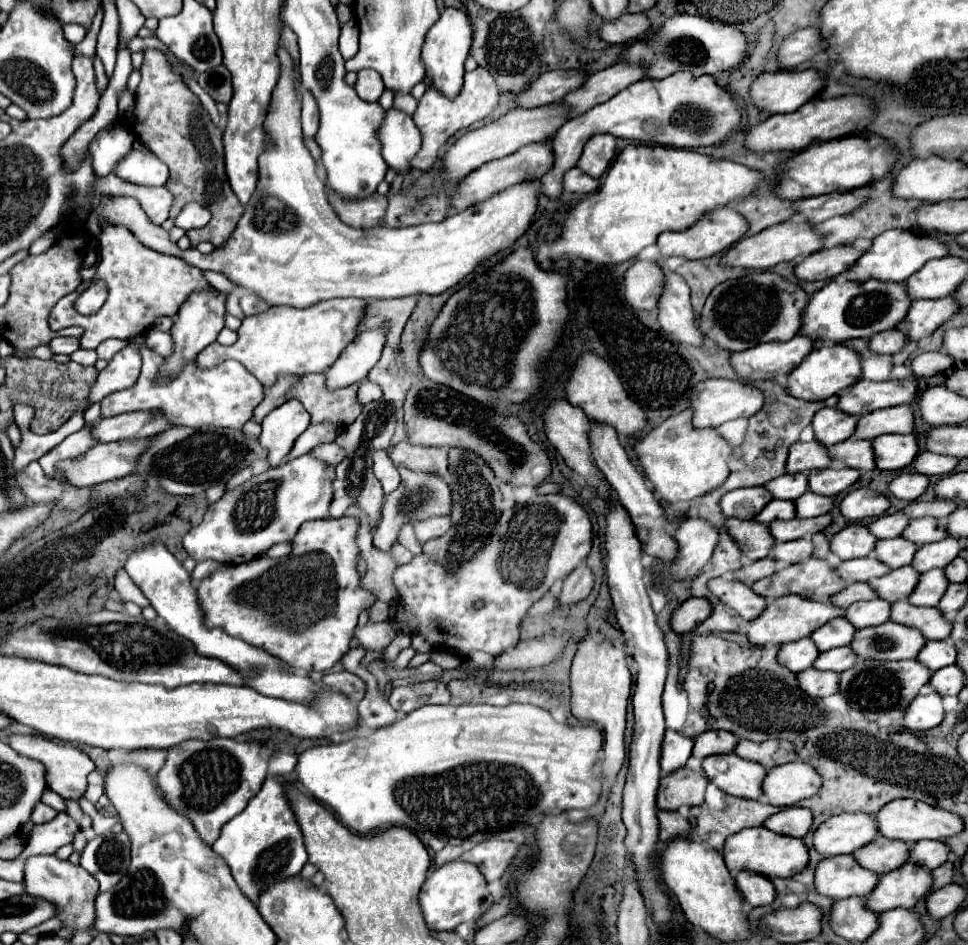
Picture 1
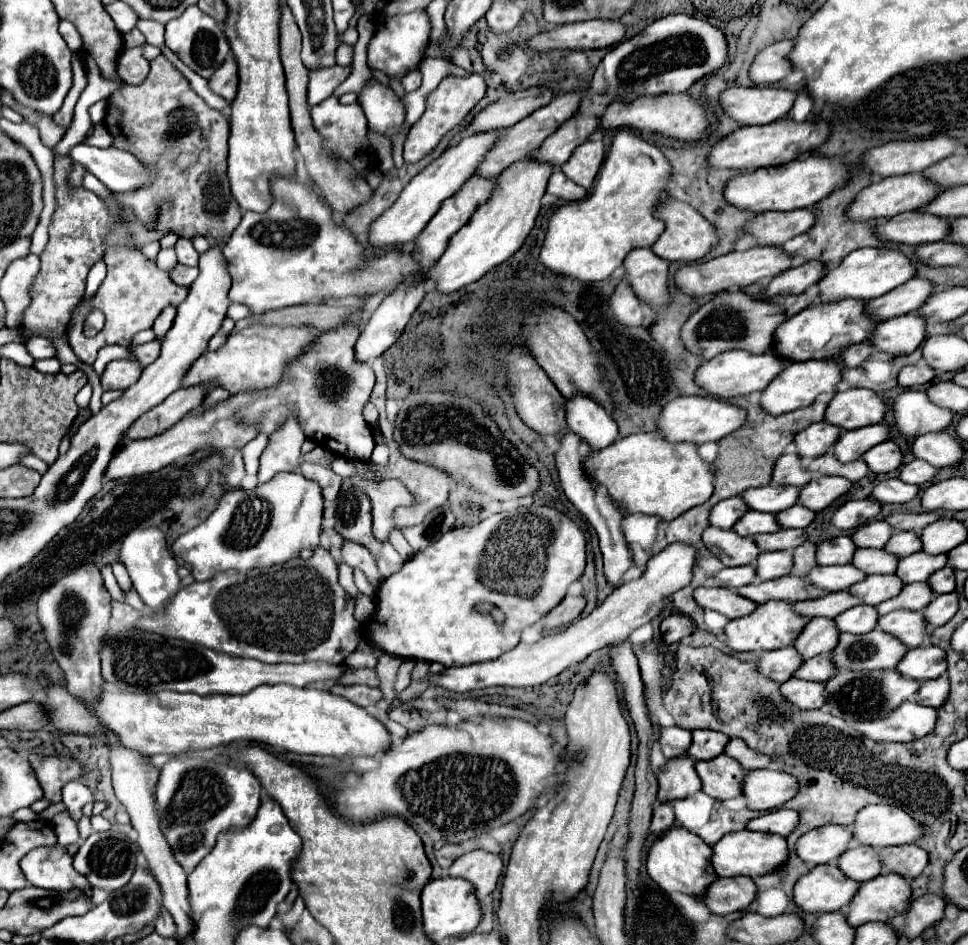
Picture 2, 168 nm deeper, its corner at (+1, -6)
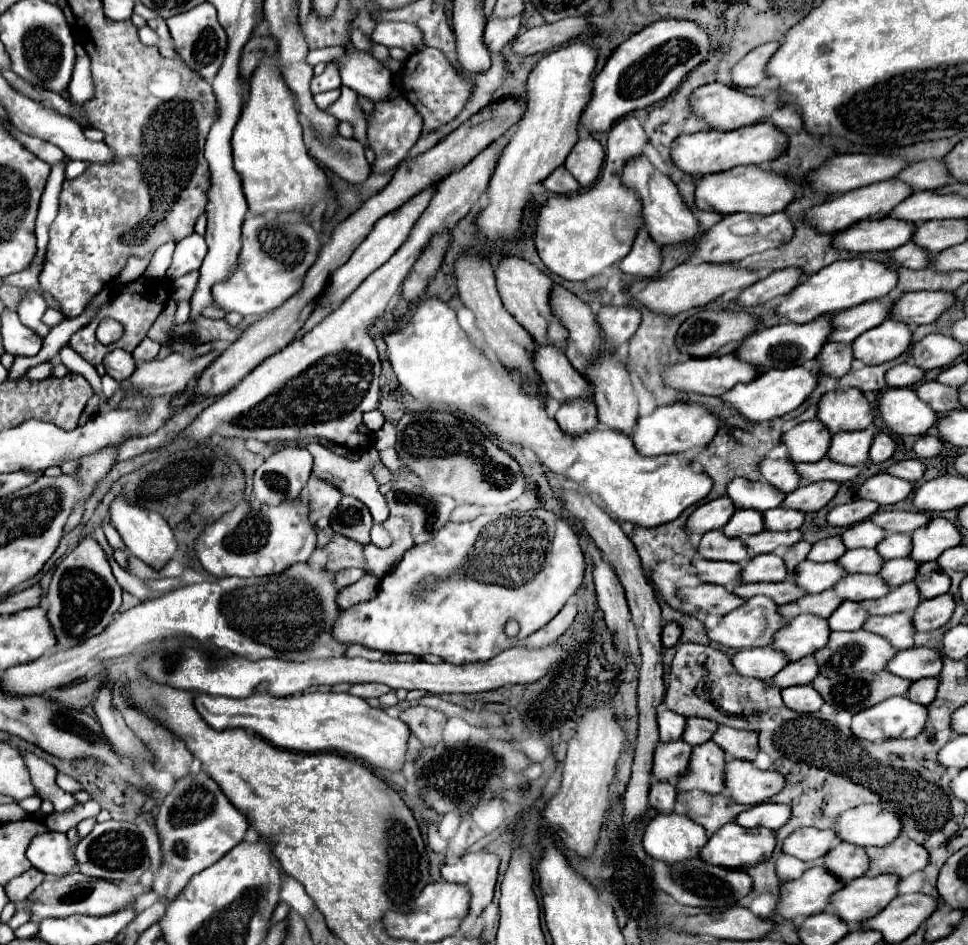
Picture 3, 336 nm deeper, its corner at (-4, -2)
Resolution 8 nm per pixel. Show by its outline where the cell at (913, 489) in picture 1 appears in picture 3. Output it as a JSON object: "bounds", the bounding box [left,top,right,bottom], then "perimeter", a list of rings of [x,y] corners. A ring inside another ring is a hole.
{"bounds":[856,474,912,506],"perimeter":[[[876,474],[858,488],[856,496],[862,500],[874,500],[880,506],[888,506],[904,500],[910,492],[912,492],[910,482],[888,474]]]}

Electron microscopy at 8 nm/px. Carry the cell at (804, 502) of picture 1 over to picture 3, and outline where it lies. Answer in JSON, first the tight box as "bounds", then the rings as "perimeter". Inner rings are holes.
{"bounds":[762,506,804,532],"perimeter":[[[778,506],[778,508],[772,508],[768,512],[762,512],[762,516],[764,516],[766,530],[772,530],[772,532],[796,530],[804,522],[804,514],[800,510],[790,510],[790,508],[784,508],[784,506]]]}

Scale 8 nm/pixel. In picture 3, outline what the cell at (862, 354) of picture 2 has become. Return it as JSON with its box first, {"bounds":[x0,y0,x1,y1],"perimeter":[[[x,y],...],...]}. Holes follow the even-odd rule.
{"bounds":[816,344,854,378],"perimeter":[[[824,344],[824,348],[816,356],[818,372],[832,378],[842,378],[850,370],[852,360],[854,356],[850,344]]]}

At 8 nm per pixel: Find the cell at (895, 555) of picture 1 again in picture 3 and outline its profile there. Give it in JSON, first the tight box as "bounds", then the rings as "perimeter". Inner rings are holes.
{"bounds":[836,550,884,574],"perimeter":[[[846,550],[838,560],[836,560],[848,574],[878,574],[884,560],[880,558],[878,552],[874,550]]]}

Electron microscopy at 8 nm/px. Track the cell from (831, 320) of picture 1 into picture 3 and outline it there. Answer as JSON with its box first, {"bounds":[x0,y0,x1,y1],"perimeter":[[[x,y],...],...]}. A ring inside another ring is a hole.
{"bounds":[734,316,830,370],"perimeter":[[[820,316],[820,320],[816,322],[812,320],[812,324],[778,324],[746,336],[742,344],[734,350],[734,356],[756,366],[758,370],[800,366],[816,358],[816,352],[820,352],[820,348],[826,344],[828,332],[830,332],[830,316]]]}

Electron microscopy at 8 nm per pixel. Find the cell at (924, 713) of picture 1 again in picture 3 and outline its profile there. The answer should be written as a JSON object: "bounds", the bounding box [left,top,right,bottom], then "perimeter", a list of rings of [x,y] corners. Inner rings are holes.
{"bounds":[852,696,926,742],"perimeter":[[[892,696],[872,708],[866,708],[864,712],[854,714],[852,718],[852,734],[860,740],[868,742],[882,742],[882,740],[892,740],[892,738],[912,738],[918,736],[924,730],[926,724],[926,708],[910,702],[906,696]]]}

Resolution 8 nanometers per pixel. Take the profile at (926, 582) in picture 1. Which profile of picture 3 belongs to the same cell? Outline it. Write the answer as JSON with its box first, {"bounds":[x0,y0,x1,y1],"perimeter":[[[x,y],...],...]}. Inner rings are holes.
{"bounds":[860,582,920,616],"perimeter":[[[912,582],[892,588],[886,596],[882,596],[878,600],[862,600],[860,602],[860,606],[868,614],[878,614],[878,616],[914,610],[916,604],[920,604],[920,594],[916,592],[916,584],[912,584]]]}

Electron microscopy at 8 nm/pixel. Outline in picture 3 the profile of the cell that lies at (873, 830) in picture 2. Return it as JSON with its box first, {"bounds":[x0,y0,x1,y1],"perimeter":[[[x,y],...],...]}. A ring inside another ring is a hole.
{"bounds":[834,804,902,848],"perimeter":[[[864,804],[840,814],[836,818],[834,832],[842,842],[866,848],[890,844],[902,828],[894,812],[886,812],[874,804]]]}

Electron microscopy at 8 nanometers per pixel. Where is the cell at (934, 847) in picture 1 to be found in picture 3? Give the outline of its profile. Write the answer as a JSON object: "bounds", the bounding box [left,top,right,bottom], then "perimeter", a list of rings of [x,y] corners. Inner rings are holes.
{"bounds":[866,834,928,878],"perimeter":[[[900,834],[886,846],[866,848],[866,854],[870,858],[870,866],[866,872],[868,876],[896,874],[900,878],[906,878],[918,870],[924,870],[924,866],[928,864],[928,852],[912,840],[906,844],[904,834]]]}

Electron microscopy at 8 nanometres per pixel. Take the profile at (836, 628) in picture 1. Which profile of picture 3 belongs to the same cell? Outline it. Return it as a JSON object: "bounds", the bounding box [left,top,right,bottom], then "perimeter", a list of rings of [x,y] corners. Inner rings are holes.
{"bounds":[772,616,830,662],"perimeter":[[[796,616],[788,622],[788,626],[782,626],[772,640],[772,648],[780,650],[790,662],[796,662],[820,648],[828,642],[830,628],[828,620],[818,616]]]}

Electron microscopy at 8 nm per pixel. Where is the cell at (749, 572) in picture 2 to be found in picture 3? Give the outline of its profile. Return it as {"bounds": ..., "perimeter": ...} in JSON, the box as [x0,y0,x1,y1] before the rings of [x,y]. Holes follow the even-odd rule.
{"bounds":[692,560,740,584],"perimeter":[[[692,560],[692,566],[696,570],[696,576],[700,582],[710,584],[730,584],[736,582],[740,576],[740,564],[728,564],[728,562],[714,562],[714,560]]]}

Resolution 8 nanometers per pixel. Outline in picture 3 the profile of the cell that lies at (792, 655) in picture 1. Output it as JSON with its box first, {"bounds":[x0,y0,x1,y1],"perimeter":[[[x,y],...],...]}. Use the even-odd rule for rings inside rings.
{"bounds":[730,646,788,680],"perimeter":[[[770,646],[738,650],[734,656],[730,656],[730,662],[738,674],[748,678],[760,678],[760,680],[772,678],[776,672],[780,672],[788,664],[786,656],[782,656],[782,652]]]}

